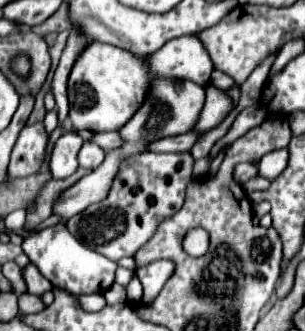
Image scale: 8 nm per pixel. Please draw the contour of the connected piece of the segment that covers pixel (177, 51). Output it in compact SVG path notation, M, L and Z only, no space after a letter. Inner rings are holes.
M186 35L180 39L168 41L158 53L148 59L136 57L120 47L108 43L90 41L84 51L78 55L70 77L68 77L68 101L70 101L70 121L74 129L88 131L118 131L132 113L140 107L148 93L148 85L154 77L170 79L190 79L206 87L210 83L210 73L214 65L212 59L198 39L198 35Z

